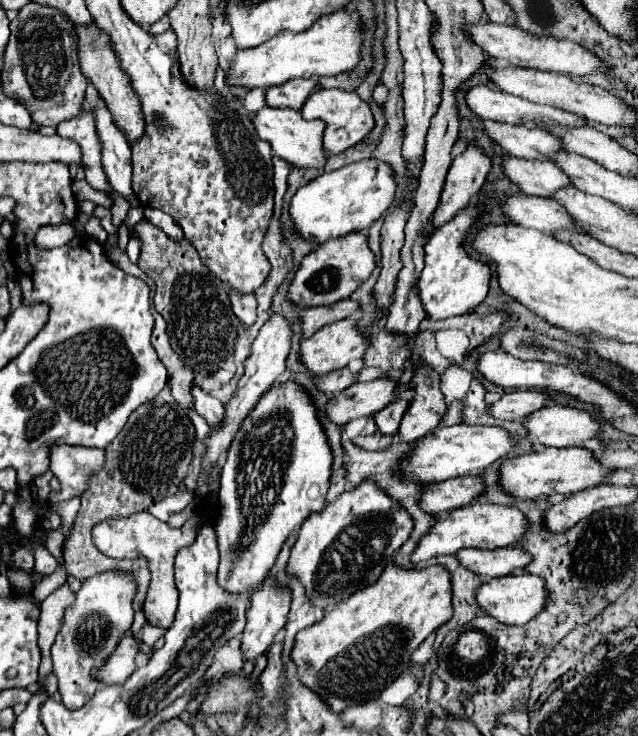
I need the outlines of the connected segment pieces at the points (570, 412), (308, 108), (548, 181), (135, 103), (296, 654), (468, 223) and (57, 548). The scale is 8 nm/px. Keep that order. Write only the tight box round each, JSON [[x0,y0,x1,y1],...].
[[525,406,599,448],[301,90,375,154],[503,156,573,198],[75,26,143,144],[291,562,453,712],[419,198,491,320],[47,530,63,564]]

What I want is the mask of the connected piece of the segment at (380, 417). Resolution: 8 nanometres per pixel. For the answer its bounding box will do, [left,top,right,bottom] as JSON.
[375,400,409,434]

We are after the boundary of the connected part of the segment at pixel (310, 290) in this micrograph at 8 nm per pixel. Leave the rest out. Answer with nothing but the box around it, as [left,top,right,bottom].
[289,232,375,306]

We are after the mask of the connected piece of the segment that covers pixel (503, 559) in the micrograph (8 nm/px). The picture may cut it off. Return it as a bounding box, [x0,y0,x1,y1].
[457,546,531,580]

